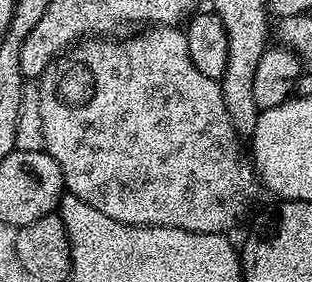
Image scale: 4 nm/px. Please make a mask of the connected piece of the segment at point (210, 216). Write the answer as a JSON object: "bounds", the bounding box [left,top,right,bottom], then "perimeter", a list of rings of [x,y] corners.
{"bounds":[37,25,258,234],"perimeter":[[[156,25],[135,33],[138,34],[127,41],[84,39],[71,45],[61,55],[55,56],[51,65],[42,72],[37,86],[42,144],[45,152],[50,153],[52,159],[56,159],[56,163],[60,163],[65,192],[88,203],[88,207],[96,207],[96,211],[100,211],[100,215],[108,215],[108,219],[116,219],[125,225],[167,225],[170,229],[197,233],[229,234],[229,229],[249,211],[250,204],[258,193],[258,177],[254,174],[249,159],[242,154],[243,142],[237,136],[206,137],[214,132],[229,134],[232,129],[228,107],[224,107],[222,86],[215,78],[196,71],[196,63],[192,63],[192,55],[188,55],[188,39],[181,28],[173,25]]]}

